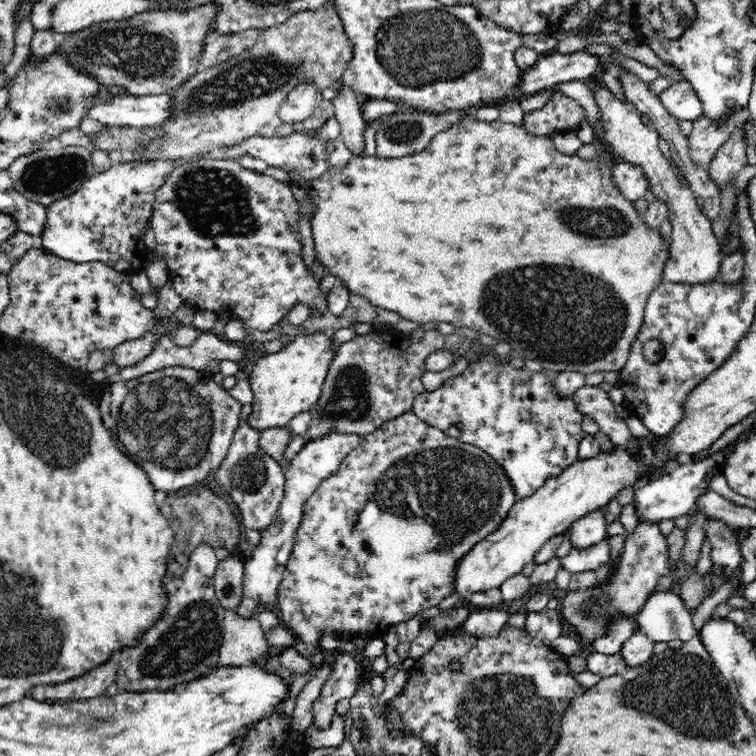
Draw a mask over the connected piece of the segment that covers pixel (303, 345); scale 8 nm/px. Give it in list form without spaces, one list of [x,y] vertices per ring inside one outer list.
[[[300,334],[287,345],[270,347],[256,360],[249,376],[253,392],[249,423],[260,430],[286,427],[300,412],[312,410],[322,394],[324,378],[329,374],[330,363],[337,351],[332,338],[324,334]]]

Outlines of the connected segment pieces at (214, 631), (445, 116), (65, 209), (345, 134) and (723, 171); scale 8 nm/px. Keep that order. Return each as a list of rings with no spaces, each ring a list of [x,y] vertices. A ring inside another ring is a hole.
[[[198,545],[189,557],[182,576],[172,574],[164,578],[165,592],[168,593],[168,607],[162,619],[141,638],[142,644],[128,648],[117,656],[118,672],[116,684],[119,691],[169,691],[178,684],[187,683],[204,676],[215,668],[219,650],[224,641],[224,612],[214,590],[214,576],[220,562],[214,547]]]
[[[421,111],[398,112],[381,118],[381,127],[375,133],[376,157],[382,159],[398,159],[409,155],[418,155],[429,149],[434,136],[448,130],[452,124],[458,124],[462,116],[469,118],[467,111],[448,111],[447,113],[432,113]]]
[[[194,158],[112,164],[108,170],[91,176],[74,194],[48,205],[48,220],[38,245],[75,263],[106,263],[121,274],[146,270],[149,253],[142,240],[153,215],[156,192],[174,168],[190,160]]]
[[[344,85],[340,93],[332,99],[332,103],[334,103],[334,117],[340,127],[340,139],[353,156],[364,157],[366,148],[364,130],[369,126],[369,122],[364,121],[356,97],[350,86]]]
[[[738,125],[718,150],[714,161],[706,168],[720,190],[728,182],[736,182],[738,172],[748,165],[746,148],[744,125]]]

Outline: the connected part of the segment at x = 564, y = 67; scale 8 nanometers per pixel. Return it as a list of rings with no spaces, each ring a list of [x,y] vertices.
[[[554,51],[543,54],[534,67],[522,70],[525,82],[521,84],[521,89],[526,97],[535,96],[545,90],[554,90],[554,86],[562,82],[594,78],[603,67],[603,58],[584,51],[573,54]]]

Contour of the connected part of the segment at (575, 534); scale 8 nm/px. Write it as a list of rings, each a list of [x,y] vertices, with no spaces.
[[[605,510],[590,512],[569,527],[572,549],[586,549],[607,539]]]

